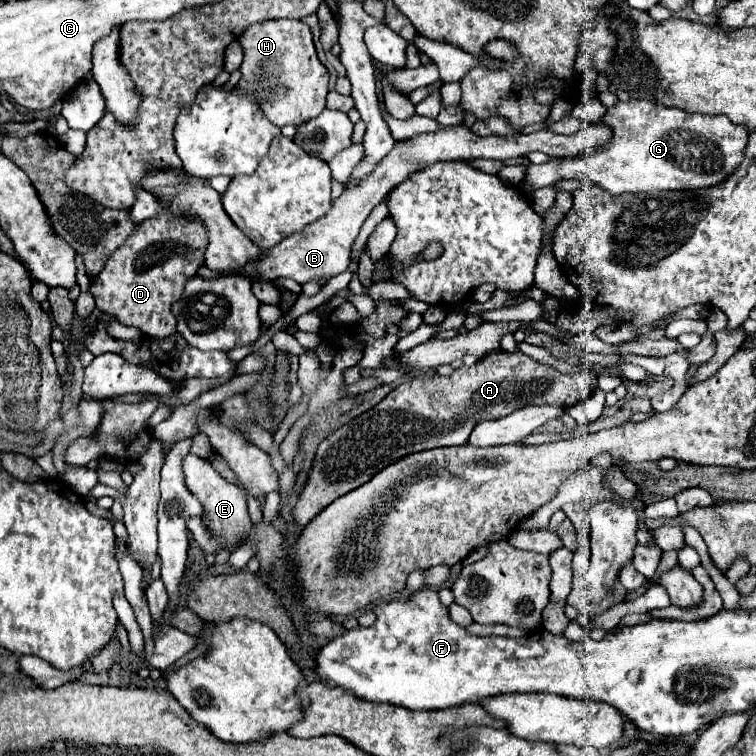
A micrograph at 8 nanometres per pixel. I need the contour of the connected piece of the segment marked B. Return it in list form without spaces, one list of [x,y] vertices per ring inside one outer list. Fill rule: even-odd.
[[[601,124],[593,126],[583,126],[577,134],[571,136],[561,136],[553,134],[551,130],[539,130],[531,134],[521,134],[521,136],[489,136],[481,138],[467,130],[465,126],[453,126],[441,132],[433,134],[417,134],[411,140],[397,142],[393,146],[393,152],[381,160],[377,166],[377,172],[361,184],[361,188],[353,188],[353,192],[345,190],[335,202],[333,208],[317,222],[309,224],[305,232],[297,232],[293,236],[287,236],[273,248],[261,252],[257,260],[251,260],[245,264],[241,270],[249,280],[275,280],[275,278],[293,278],[299,284],[305,284],[309,280],[323,280],[329,282],[335,274],[341,274],[349,268],[349,254],[351,254],[351,244],[357,238],[363,222],[371,214],[371,210],[385,198],[385,192],[397,184],[397,180],[403,180],[413,168],[425,168],[425,164],[435,164],[437,160],[475,160],[475,158],[493,158],[493,160],[509,160],[517,156],[525,156],[533,150],[545,152],[547,156],[577,156],[585,152],[589,146],[605,144],[609,138],[609,128]]]

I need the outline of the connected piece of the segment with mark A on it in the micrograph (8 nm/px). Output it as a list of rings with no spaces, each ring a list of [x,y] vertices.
[[[501,350],[487,354],[473,366],[453,370],[451,376],[433,376],[431,380],[417,378],[399,384],[375,408],[347,422],[319,444],[307,486],[293,508],[297,524],[307,526],[333,500],[363,486],[377,472],[403,456],[439,446],[465,444],[477,422],[503,418],[525,406],[573,406],[591,394],[591,382],[585,378],[587,370],[587,366],[581,366],[577,374],[563,374],[521,352]]]

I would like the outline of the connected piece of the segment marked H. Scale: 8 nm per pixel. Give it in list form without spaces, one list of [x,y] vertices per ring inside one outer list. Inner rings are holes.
[[[267,20],[249,26],[241,36],[239,44],[243,48],[243,64],[241,64],[241,92],[249,94],[249,90],[257,96],[263,114],[275,126],[301,126],[321,110],[325,110],[325,96],[329,84],[329,72],[319,62],[311,30],[301,20]]]

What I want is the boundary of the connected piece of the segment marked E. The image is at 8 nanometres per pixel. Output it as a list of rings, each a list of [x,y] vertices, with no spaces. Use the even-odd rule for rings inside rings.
[[[187,454],[183,460],[183,472],[185,472],[185,484],[187,488],[201,500],[203,504],[203,520],[209,526],[209,530],[221,540],[223,548],[233,550],[241,544],[247,530],[251,528],[251,520],[247,514],[245,504],[245,492],[233,484],[227,484],[211,466],[207,458],[199,458],[195,454]]]

